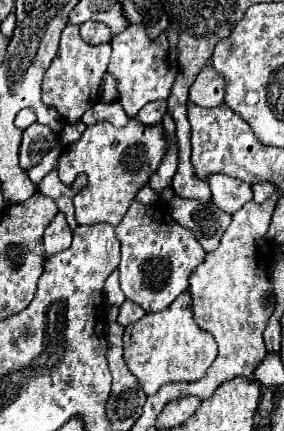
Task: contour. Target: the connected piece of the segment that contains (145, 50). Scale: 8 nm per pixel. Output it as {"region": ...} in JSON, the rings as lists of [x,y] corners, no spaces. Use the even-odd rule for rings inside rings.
{"region":[[[131,25],[123,29],[111,41],[113,55],[109,63],[109,73],[117,79],[119,103],[123,105],[127,115],[135,115],[145,103],[167,99],[173,79],[177,75],[177,33],[167,29],[155,43],[147,39],[145,29],[139,25]]]}

